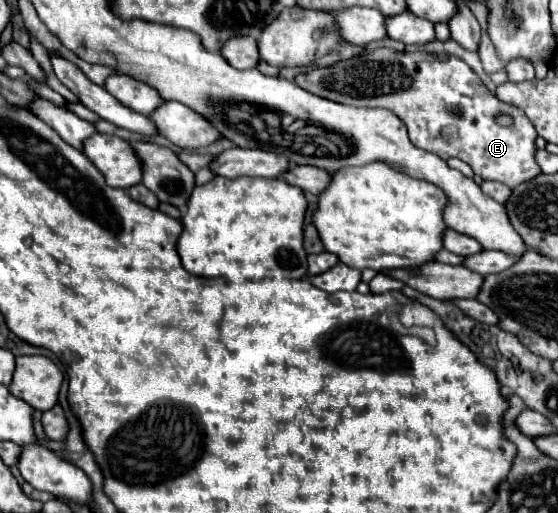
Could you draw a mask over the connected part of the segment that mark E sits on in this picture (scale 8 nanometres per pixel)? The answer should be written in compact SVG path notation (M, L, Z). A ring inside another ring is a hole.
M372 50L328 68L316 68L306 74L298 74L296 84L316 96L340 104L392 110L406 124L410 142L414 146L432 152L442 160L460 158L470 164L474 174L482 176L482 180L496 180L516 188L520 182L528 182L542 172L540 166L536 166L538 134L532 122L528 122L528 116L518 106L500 102L496 94L492 94L482 84L478 74L460 58L418 51L398 52L392 60L376 60L376 50ZM394 64L400 64L402 76L408 76L408 80L404 80L410 84L408 88L400 90L400 86L392 84ZM376 80L382 84L378 86ZM388 82L390 88L386 88ZM498 112L512 114L516 124L512 128L496 126L494 114Z

